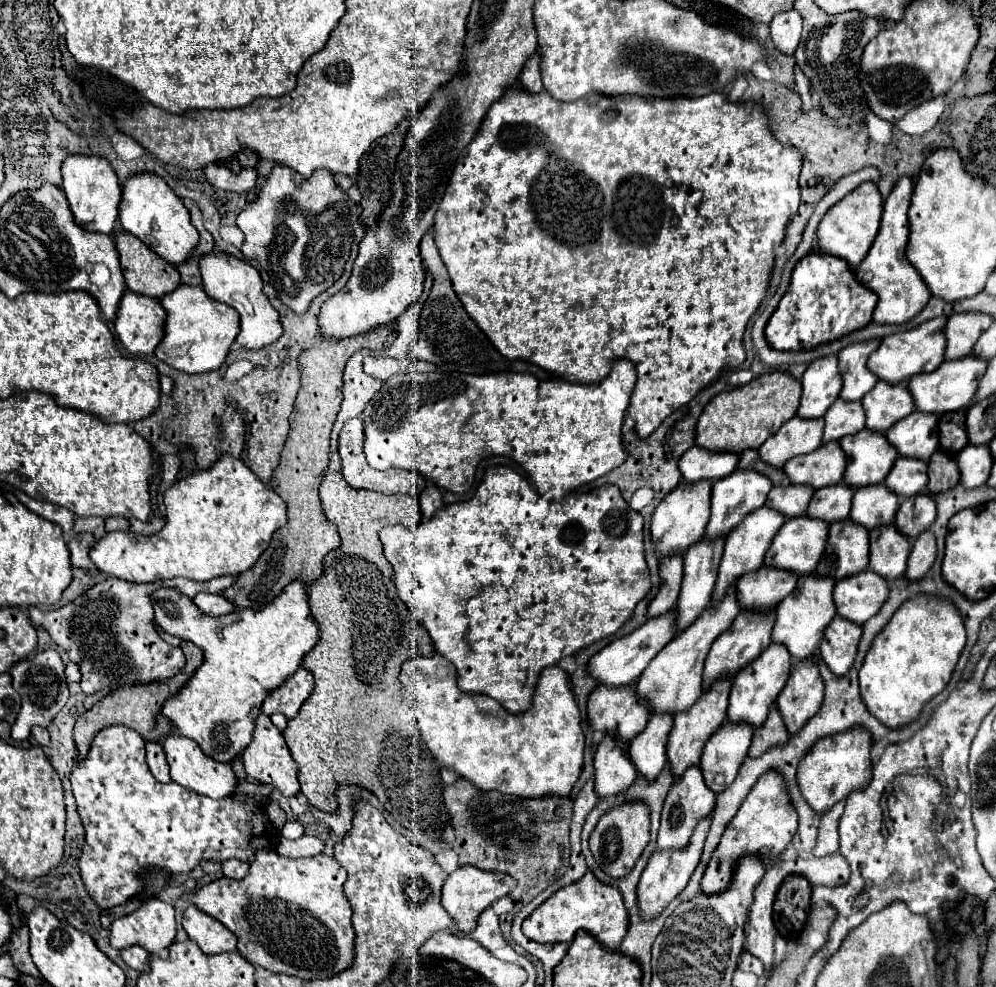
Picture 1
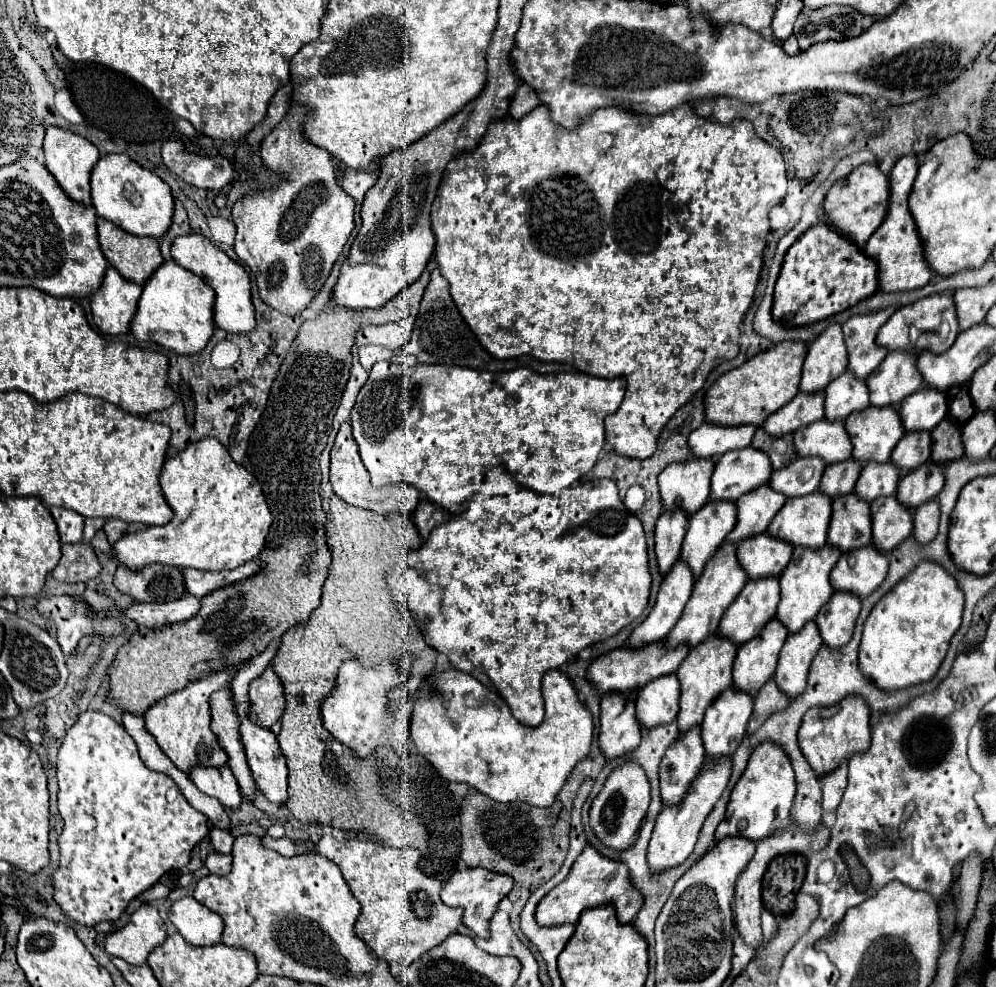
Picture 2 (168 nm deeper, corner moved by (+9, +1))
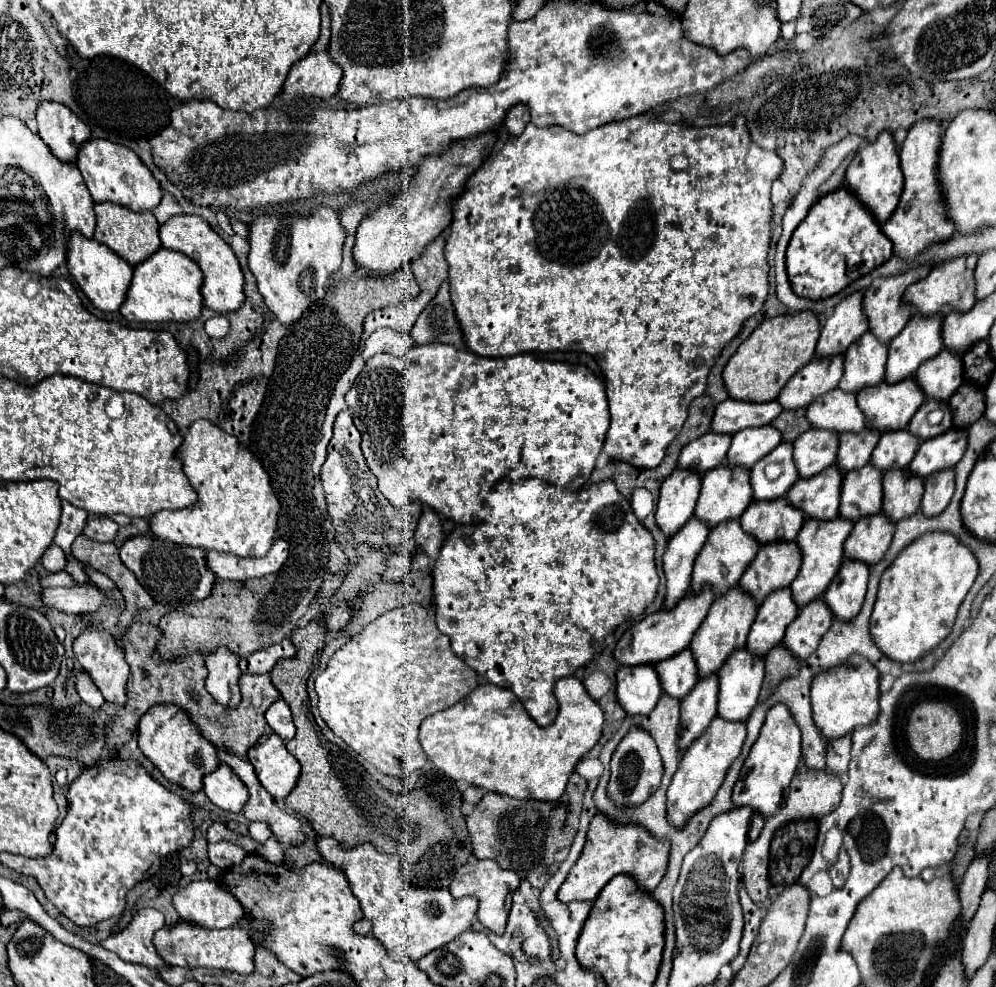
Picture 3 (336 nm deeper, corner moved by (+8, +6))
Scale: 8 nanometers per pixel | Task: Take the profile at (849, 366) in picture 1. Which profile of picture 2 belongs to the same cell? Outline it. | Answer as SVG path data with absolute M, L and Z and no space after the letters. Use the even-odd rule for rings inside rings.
M889 307L877 313L857 315L843 325L845 347L849 349L847 371L851 371L855 379L865 379L885 359L887 349L875 345L875 335L881 325L893 315L893 311L895 309Z

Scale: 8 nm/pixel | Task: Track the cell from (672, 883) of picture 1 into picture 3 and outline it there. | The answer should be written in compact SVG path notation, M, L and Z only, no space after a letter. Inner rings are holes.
M714 716L710 728L706 728L706 732L694 740L694 746L684 750L678 772L668 786L668 818L676 828L682 828L690 816L710 804L726 776L726 770L738 758L744 740L746 724L726 724L726 720L718 720L718 716Z

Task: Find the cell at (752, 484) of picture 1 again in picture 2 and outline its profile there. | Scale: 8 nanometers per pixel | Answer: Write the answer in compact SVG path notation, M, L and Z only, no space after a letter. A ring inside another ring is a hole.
M753 447L731 451L721 455L715 463L711 477L711 501L737 501L743 493L749 493L765 485L773 469L769 457Z

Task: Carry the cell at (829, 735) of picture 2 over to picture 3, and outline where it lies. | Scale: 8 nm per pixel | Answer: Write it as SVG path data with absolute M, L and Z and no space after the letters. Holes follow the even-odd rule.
M858 656L850 664L842 664L842 668L834 668L834 672L820 672L818 676L814 676L810 692L814 722L826 740L840 738L852 732L856 726L876 720L880 698L878 680L878 670L864 656Z

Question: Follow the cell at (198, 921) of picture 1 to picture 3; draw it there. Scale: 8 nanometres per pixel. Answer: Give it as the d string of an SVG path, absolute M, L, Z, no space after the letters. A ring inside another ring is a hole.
M196 880L174 894L174 908L182 920L206 926L228 928L244 916L242 904L216 880Z

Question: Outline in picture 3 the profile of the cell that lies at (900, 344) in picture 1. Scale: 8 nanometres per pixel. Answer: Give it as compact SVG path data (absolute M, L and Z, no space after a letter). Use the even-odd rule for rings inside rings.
M968 254L968 256L958 256L954 260L944 260L938 264L938 268L932 268L930 274L918 282L914 282L908 290L904 300L914 304L918 312L924 316L932 316L936 312L952 312L952 310L970 310L974 306L974 268L978 262L978 254Z

